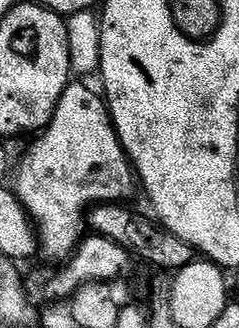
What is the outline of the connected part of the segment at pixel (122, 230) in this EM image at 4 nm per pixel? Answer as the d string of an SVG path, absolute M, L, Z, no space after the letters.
M96 203L91 205L91 207L86 210L86 220L85 220L86 228L90 230L90 232L94 234L94 236L107 237L113 243L117 243L118 245L120 245L122 249L127 250L128 254L130 254L132 258L144 257L144 259L147 260L148 263L152 265L153 267L152 270L155 270L155 271L174 271L174 270L180 269L181 267L185 267L186 265L188 265L189 262L196 260L197 254L195 250L192 249L189 243L185 243L185 239L181 239L177 235L173 235L173 231L169 231L163 225L156 223L154 220L151 220L152 222L147 221L147 217L145 214L134 213L134 211L130 209L129 205L130 204L127 204L127 203Z

